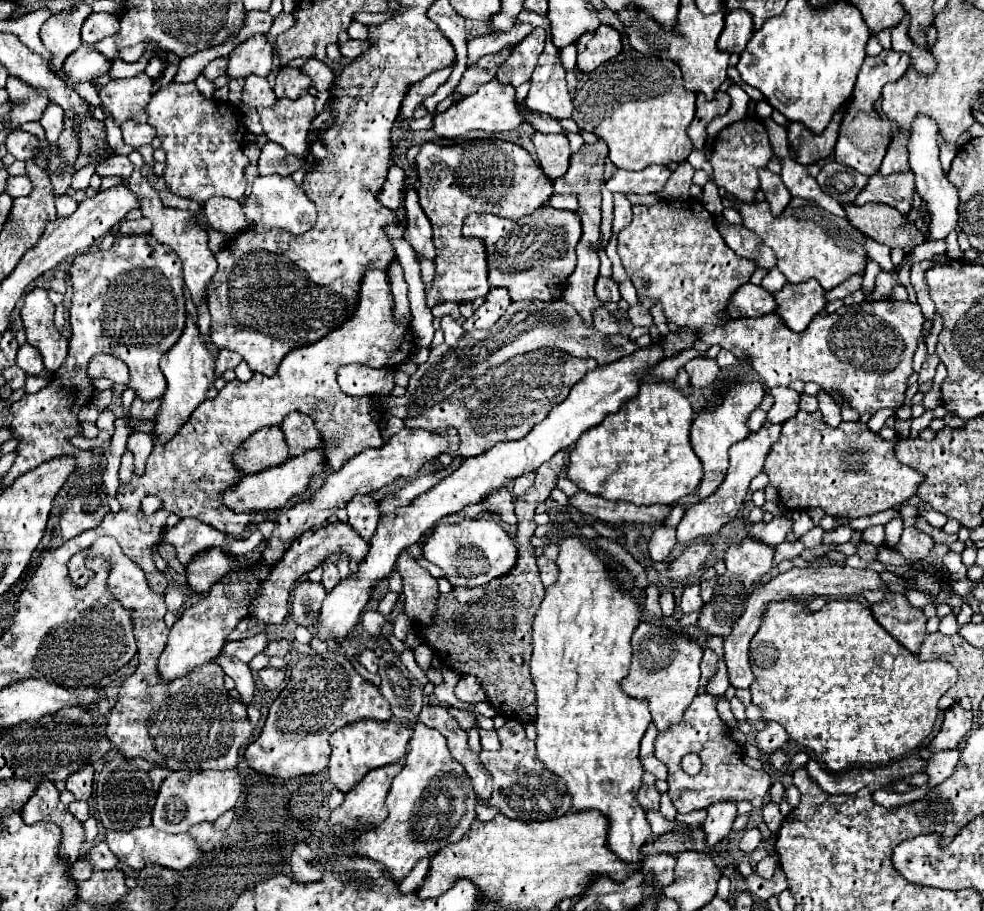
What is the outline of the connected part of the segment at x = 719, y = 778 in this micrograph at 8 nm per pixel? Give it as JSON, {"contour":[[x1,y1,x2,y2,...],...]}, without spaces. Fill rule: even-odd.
{"contour":[[699,694,691,706,687,708,681,724,657,734,655,740,655,756,669,768,669,796,678,813,686,814,694,810,707,809,719,800,751,800,755,808,761,808,763,796,771,786,771,778,765,770,751,770,743,764,743,748,741,744,731,740,729,728,725,728,723,720,717,712,717,696],[685,754,697,754,703,762,703,768,697,776,687,776,681,772,679,762]]}

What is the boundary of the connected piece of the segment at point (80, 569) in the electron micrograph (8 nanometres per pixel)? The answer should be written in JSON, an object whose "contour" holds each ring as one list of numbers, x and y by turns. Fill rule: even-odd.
{"contour":[[81,554,75,556,75,558,71,560,71,580,73,580,73,584,79,586,79,588,83,588,83,586,89,582,91,576,93,576,93,572,85,568]]}

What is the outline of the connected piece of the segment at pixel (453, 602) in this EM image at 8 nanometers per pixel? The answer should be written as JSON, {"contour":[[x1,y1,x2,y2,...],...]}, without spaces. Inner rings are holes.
{"contour":[[569,448,567,450,561,450,557,452,549,462,545,462,539,470,537,470,537,478,535,478,535,484,517,498,515,502,515,514,517,514,517,528,516,528,516,541,518,543,518,559,517,566,507,574,507,576,501,576,485,586,479,586,479,588,453,588,449,594,441,594,439,600,437,600,437,620,433,626,429,628,423,628,423,626,417,626,419,632,421,632,421,638,425,644,429,644,435,652,439,652,443,664,451,670,455,670,457,674,473,674,481,680,485,692,487,692,487,698,491,702,491,706,501,714,501,716,507,716,509,720,517,720,521,724,525,722,533,722,535,716,537,716,537,700,535,700,535,688,533,688,533,682,531,682,531,674,529,674,529,660,531,660,531,624,533,624,533,616,539,608,539,602,543,600,543,594,545,594,545,588,541,584,541,578,539,578,539,570,537,570,537,554,535,554,535,548,531,546,531,539,533,538,533,532,537,528,537,524,533,522,533,516,535,516,535,508,545,502,549,498,549,492,553,490,555,486,555,480,557,476,563,474,565,470,565,464,567,464,567,456,569,456],[513,656,521,656,523,662,521,664,515,664,513,662]]}

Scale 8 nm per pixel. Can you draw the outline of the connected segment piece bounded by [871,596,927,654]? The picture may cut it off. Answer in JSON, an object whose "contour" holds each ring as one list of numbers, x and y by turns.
{"contour":[[905,596,903,600,887,598,881,604,873,604,871,610,875,620,891,636,895,636,911,654,919,652,921,642,925,640,925,624,927,624,923,610,911,606]]}

